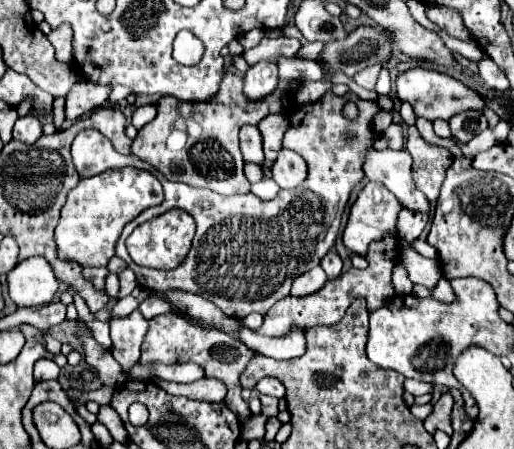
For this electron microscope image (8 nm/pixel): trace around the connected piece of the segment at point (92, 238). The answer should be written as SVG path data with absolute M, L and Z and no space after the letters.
M117 169L105 171L91 178L81 179L61 209L61 219L55 229L55 243L59 259L77 261L83 267L107 267L115 257L115 243L123 227L141 211L163 201L161 183L147 171Z

